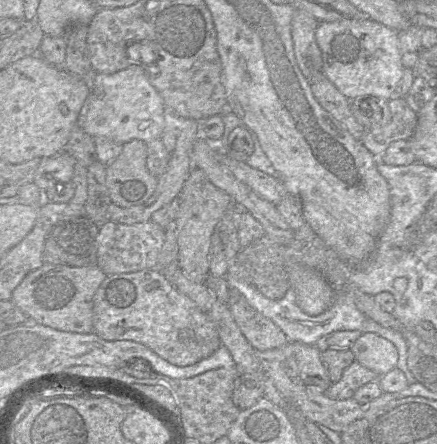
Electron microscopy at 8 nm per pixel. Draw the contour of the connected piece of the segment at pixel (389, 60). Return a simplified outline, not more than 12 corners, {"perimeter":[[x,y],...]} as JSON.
{"perimeter":[[370,18],[320,22],[323,72],[348,99],[390,100],[398,32]]}

